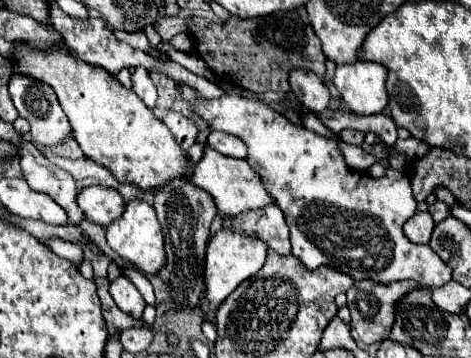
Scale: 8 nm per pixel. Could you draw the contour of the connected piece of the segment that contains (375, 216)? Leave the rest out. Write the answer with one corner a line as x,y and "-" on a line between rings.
179,85
183,99
209,123
211,129
219,129
225,133
239,135
247,147
247,161
257,167
267,183
267,191
275,197
275,203
285,213
287,225
291,229
291,245
293,255
299,257
309,269
319,265
329,265
341,273
347,273
355,281
371,279
375,283
393,283
403,279
413,279
423,283
423,287
441,287
451,281
451,267
435,253
429,245
415,245
403,235
403,223
417,211
417,201
411,193
411,181
405,173
387,167
385,177
373,179
367,173
349,169
343,161
343,153
339,149
337,139
325,139
323,135
307,129
305,125
295,125
285,119
281,113
263,105
261,101
249,101
235,93
225,93
219,99
203,101
199,93
195,93
187,85

